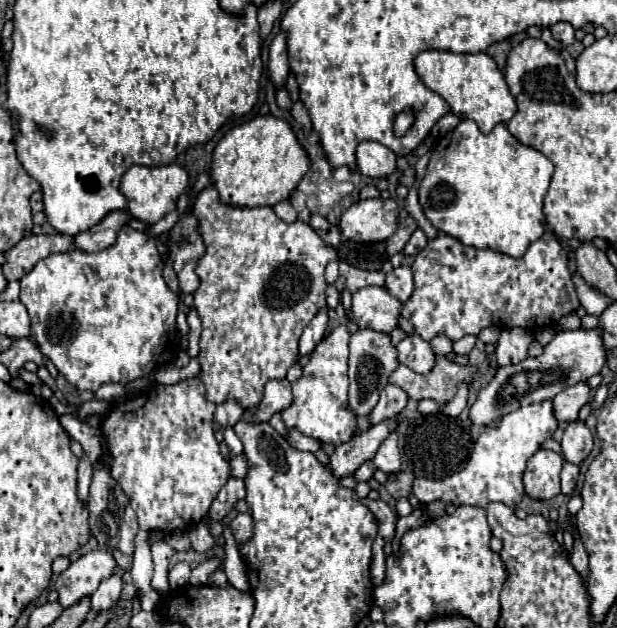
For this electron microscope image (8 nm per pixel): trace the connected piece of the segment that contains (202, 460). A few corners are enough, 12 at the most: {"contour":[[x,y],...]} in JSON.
{"contour":[[200,377],[116,403],[112,477],[140,531],[152,589],[148,531],[188,531],[230,479]]}

